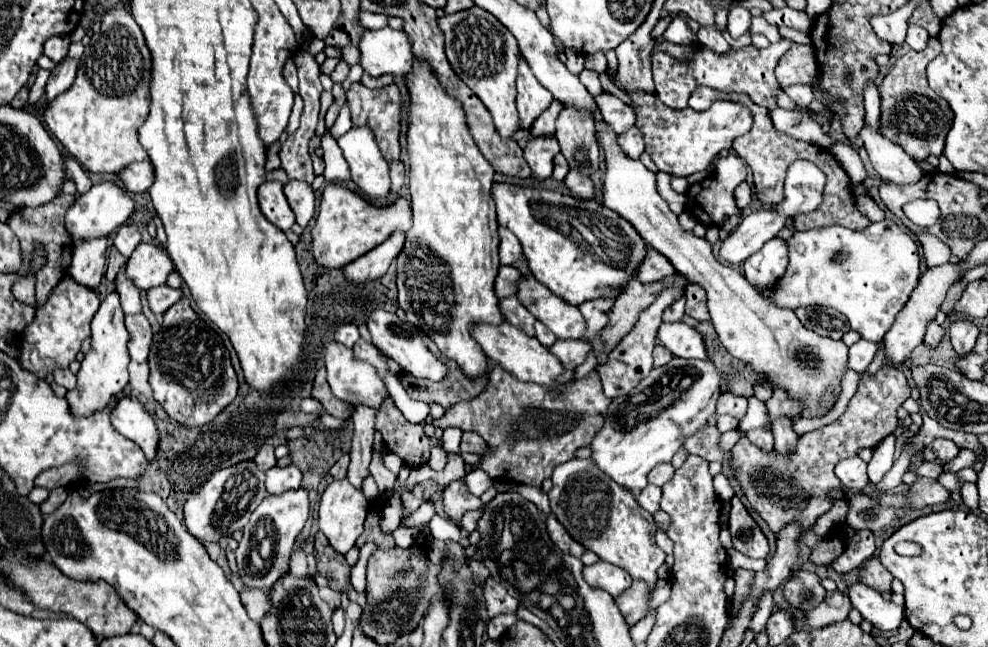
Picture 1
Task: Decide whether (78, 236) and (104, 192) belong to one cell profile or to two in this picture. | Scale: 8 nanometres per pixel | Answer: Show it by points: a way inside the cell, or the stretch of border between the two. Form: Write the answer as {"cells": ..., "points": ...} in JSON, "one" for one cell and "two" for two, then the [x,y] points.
{"cells":"one","points":[[94,199]]}

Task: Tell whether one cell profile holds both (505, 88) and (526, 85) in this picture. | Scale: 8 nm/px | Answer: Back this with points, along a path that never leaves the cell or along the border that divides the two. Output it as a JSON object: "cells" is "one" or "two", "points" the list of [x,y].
{"cells":"two","points":[[519,130],[519,114],[516,106],[516,78],[518,77],[518,66],[521,57]]}

